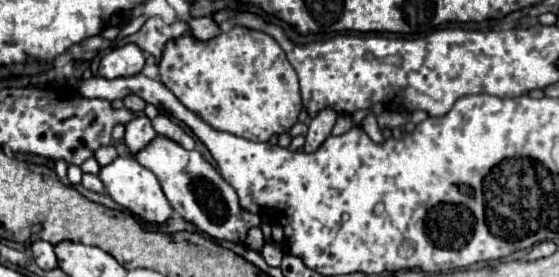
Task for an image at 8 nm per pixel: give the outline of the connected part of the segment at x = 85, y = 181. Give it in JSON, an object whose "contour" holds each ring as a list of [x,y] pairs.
{"contour":[[[82,174],[82,186],[88,188],[88,190],[94,190],[94,192],[104,192],[100,178],[94,176],[94,174]]]}

